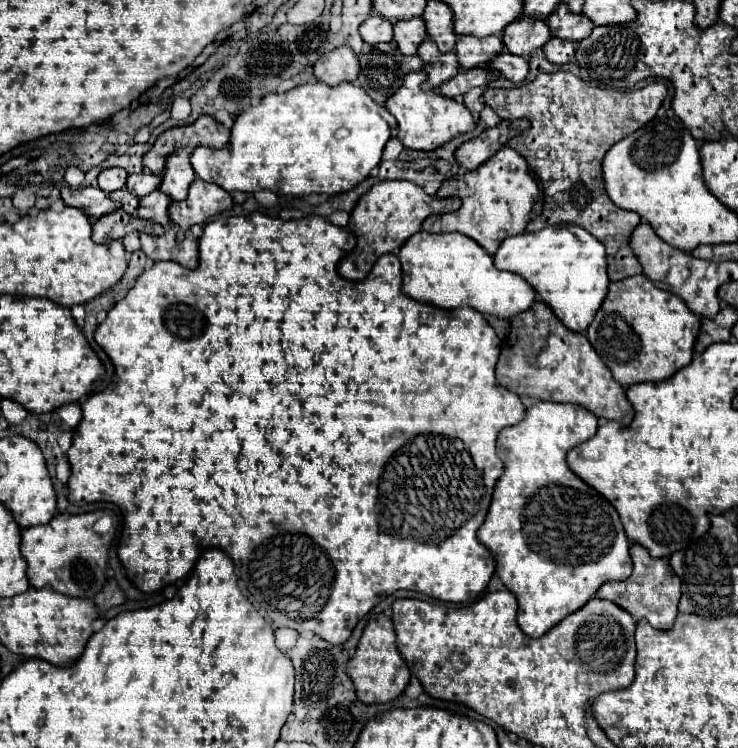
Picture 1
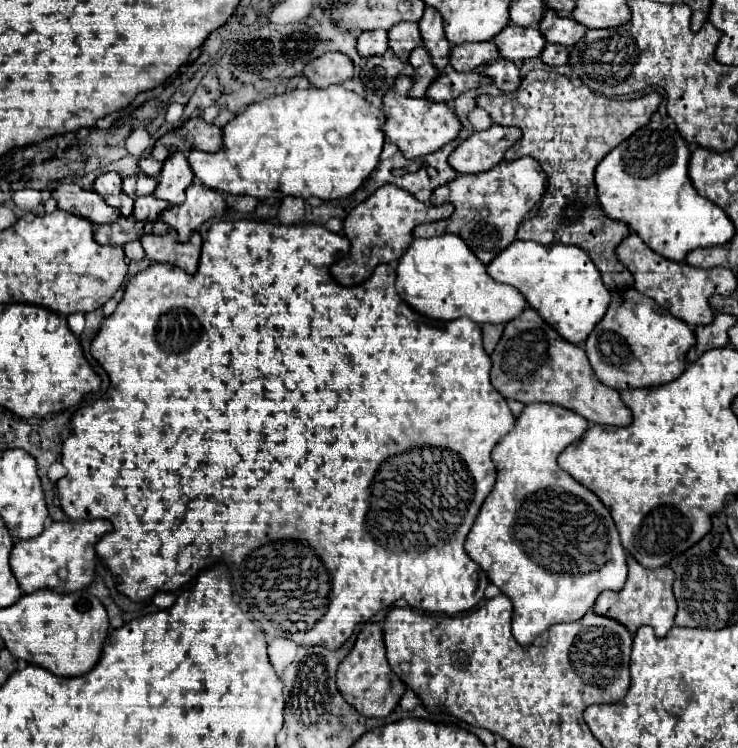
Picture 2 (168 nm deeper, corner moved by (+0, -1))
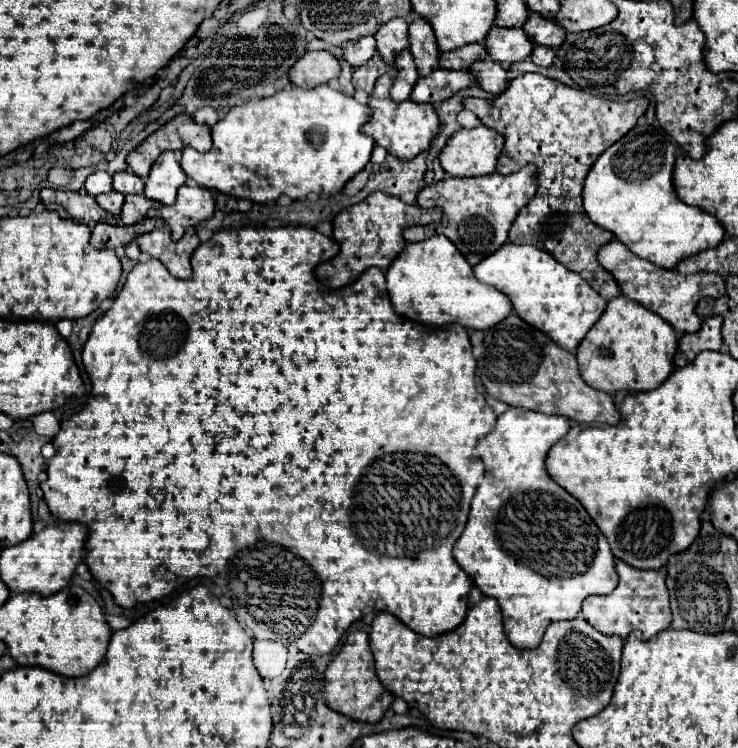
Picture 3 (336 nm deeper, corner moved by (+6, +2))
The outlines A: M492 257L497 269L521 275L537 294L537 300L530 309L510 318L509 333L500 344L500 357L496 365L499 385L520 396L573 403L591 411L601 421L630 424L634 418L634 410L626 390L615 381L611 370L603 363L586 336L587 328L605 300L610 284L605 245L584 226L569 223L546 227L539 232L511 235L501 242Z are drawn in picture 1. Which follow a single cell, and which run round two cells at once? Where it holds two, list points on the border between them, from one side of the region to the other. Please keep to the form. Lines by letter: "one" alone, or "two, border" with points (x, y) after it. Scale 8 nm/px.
A: two, border (537, 299), (539, 298), (545, 302), (566, 326), (585, 334)

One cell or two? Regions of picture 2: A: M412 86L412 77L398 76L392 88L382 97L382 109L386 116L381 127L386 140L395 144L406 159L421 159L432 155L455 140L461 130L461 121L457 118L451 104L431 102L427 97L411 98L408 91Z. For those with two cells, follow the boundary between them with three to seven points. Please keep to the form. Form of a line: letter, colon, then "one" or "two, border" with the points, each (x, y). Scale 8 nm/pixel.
A: one

